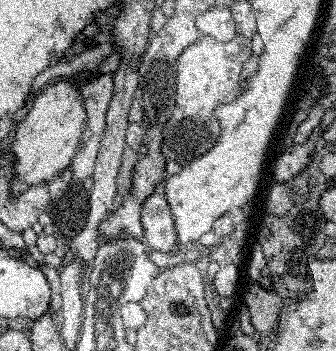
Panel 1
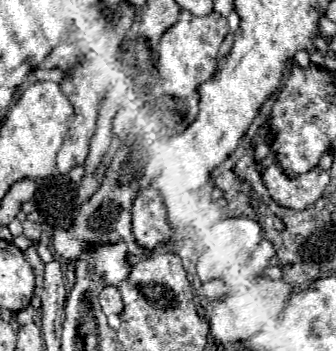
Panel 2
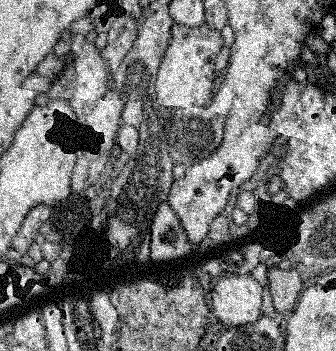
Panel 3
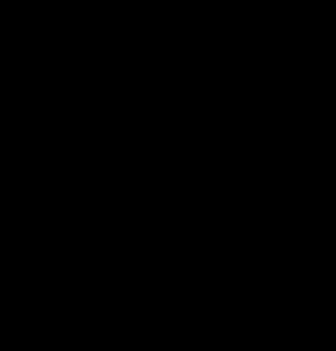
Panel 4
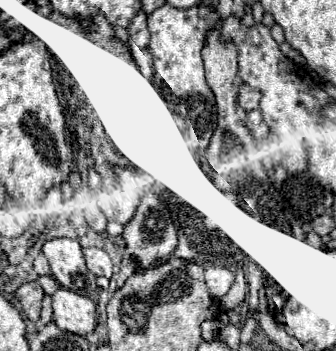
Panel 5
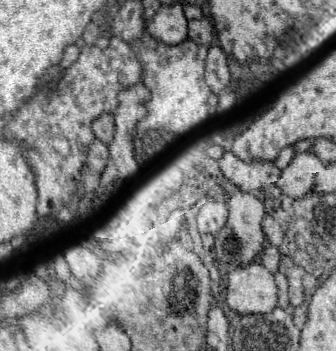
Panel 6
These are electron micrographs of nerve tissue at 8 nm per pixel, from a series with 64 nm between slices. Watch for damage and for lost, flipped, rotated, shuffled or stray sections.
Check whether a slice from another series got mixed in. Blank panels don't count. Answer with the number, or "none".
none

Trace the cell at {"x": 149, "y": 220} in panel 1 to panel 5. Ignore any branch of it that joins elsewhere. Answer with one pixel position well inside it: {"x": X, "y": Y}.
{"x": 150, "y": 236}

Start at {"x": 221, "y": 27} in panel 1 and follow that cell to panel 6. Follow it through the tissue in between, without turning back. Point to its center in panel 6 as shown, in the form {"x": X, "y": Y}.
{"x": 170, "y": 25}

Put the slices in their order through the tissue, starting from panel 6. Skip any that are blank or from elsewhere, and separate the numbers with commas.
6, 5, 3, 2, 1

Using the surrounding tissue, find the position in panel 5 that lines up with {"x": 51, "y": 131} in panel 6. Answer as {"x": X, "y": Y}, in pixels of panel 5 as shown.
{"x": 300, "y": 105}

